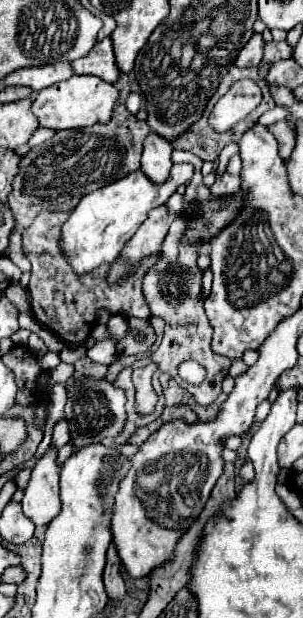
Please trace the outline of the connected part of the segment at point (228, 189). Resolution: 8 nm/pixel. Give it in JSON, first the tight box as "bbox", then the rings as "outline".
{"bbox":[211,175,239,199],"outline":[[[221,175],[211,187],[211,195],[219,199],[229,199],[239,191],[239,177],[237,175]]]}

